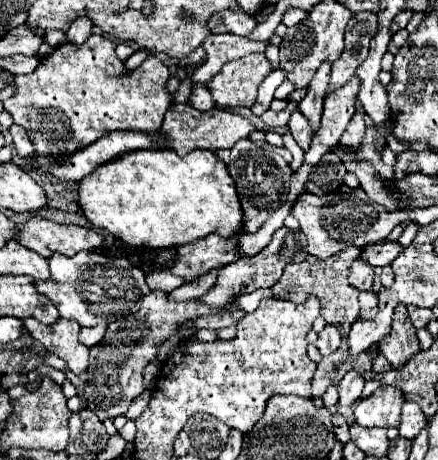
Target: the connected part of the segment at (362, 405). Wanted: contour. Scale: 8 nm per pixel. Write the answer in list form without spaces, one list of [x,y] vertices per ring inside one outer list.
[[[378,388],[370,398],[358,402],[354,416],[360,426],[380,426],[380,428],[398,428],[400,426],[400,408],[404,394],[398,388]]]

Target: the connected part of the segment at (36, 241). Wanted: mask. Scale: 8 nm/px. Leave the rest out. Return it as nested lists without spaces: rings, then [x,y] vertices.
[[[34,218],[20,228],[18,242],[44,258],[50,258],[54,252],[72,256],[82,250],[90,252],[100,248],[104,244],[104,234],[94,228],[90,230],[82,226],[64,226],[50,220]]]

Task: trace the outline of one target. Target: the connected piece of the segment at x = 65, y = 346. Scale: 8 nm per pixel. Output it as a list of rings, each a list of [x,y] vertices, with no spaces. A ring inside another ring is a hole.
[[[28,318],[28,320],[24,320],[24,324],[26,324],[28,334],[34,340],[42,342],[48,352],[62,358],[66,362],[66,366],[76,376],[86,372],[86,368],[88,368],[88,352],[90,350],[84,344],[80,344],[80,340],[78,340],[80,326],[76,322],[60,318],[56,324],[44,326],[38,320]]]

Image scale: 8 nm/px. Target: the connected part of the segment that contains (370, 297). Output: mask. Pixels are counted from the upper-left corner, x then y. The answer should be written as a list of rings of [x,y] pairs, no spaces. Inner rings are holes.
[[[360,292],[360,318],[372,320],[378,312],[378,296],[374,292]]]

